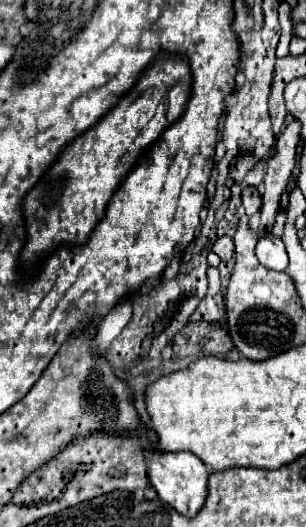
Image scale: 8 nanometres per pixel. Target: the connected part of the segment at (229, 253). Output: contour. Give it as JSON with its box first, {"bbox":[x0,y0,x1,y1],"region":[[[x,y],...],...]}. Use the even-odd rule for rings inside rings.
{"bbox":[213,237,233,261],"region":[[[219,237],[213,245],[213,251],[221,257],[221,261],[229,261],[233,257],[233,239],[231,237]]]}

